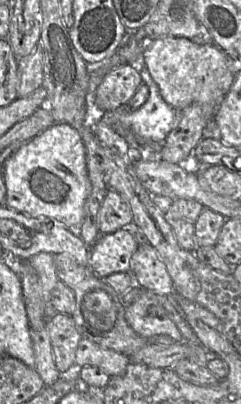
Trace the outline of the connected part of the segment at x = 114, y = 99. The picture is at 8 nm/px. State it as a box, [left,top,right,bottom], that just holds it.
[94,63,141,111]

